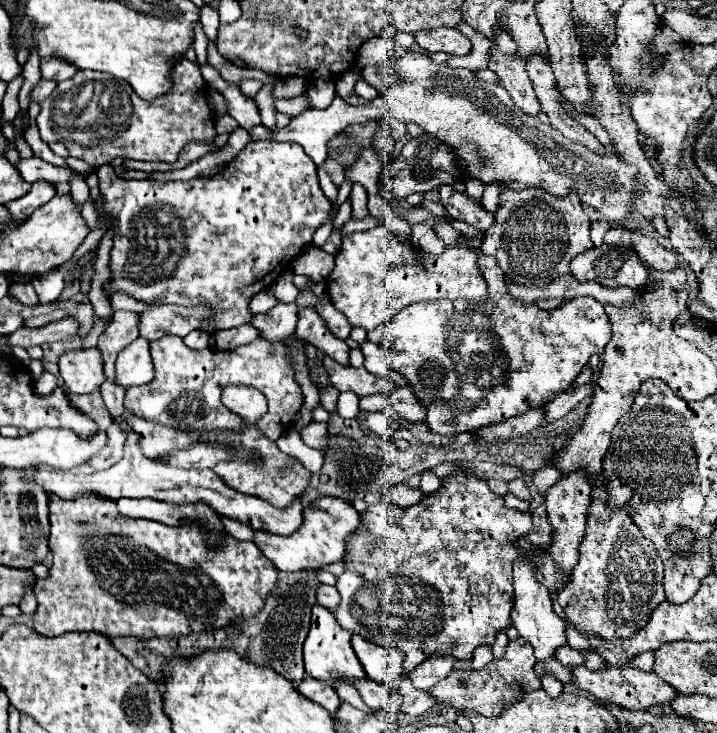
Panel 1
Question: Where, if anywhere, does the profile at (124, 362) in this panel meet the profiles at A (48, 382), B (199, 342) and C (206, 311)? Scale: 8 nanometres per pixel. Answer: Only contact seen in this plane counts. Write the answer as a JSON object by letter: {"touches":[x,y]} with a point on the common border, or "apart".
{"A":"apart","B":"apart","C":{"touches":[144,338]}}

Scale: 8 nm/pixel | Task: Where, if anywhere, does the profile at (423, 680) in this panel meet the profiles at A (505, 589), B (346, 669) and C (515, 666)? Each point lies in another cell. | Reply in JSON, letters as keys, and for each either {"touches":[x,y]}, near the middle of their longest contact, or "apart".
{"A":{"touches":[430,656]},"B":"apart","C":{"touches":[440,680]}}

